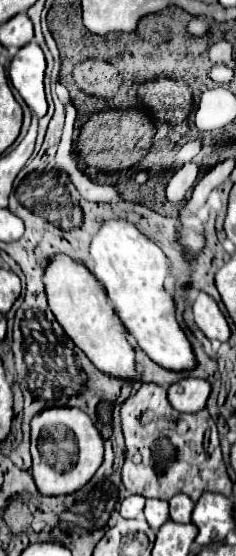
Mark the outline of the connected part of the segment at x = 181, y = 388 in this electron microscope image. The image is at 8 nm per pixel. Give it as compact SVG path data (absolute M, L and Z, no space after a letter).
M185 377L169 387L169 403L177 411L199 411L205 407L205 401L211 393L211 385L205 379Z

